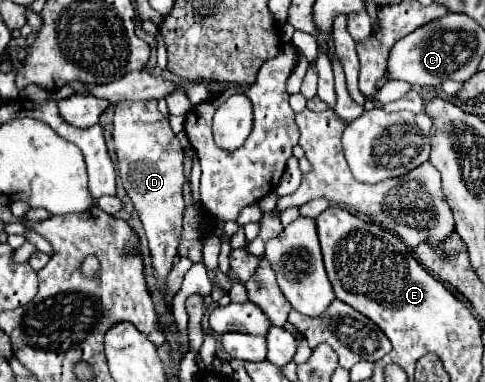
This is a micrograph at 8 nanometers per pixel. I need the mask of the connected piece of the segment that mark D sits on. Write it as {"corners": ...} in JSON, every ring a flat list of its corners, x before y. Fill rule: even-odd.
{"corners":[[123,100,123,102,115,104,113,146,115,146,115,154,117,154,117,166,119,166,119,176,121,176,123,188,127,192,127,196,131,198,131,202,143,222,151,260,153,260,155,278,163,292,163,284,167,280,169,268,173,266,173,258,177,256,177,246,179,246,181,228,183,228,183,208,185,208,185,202,183,202,183,182,185,182,183,158,185,158,185,152,183,152,177,136,173,134,169,120,157,110,155,100,137,100,137,102]]}

